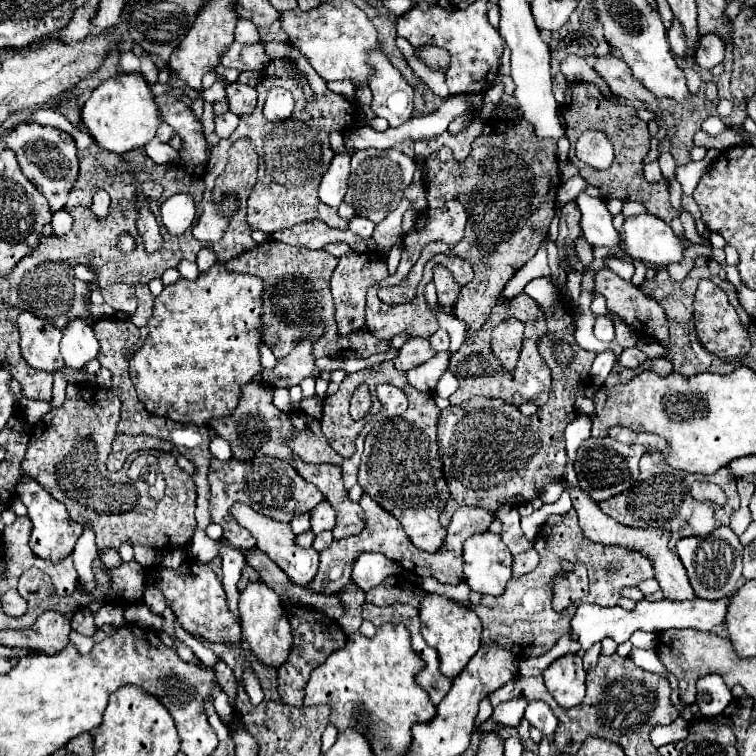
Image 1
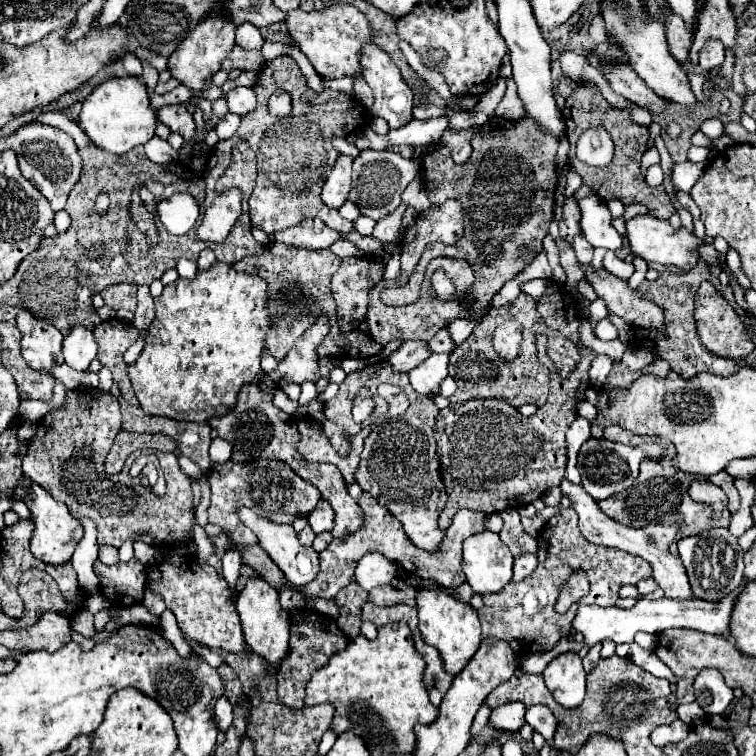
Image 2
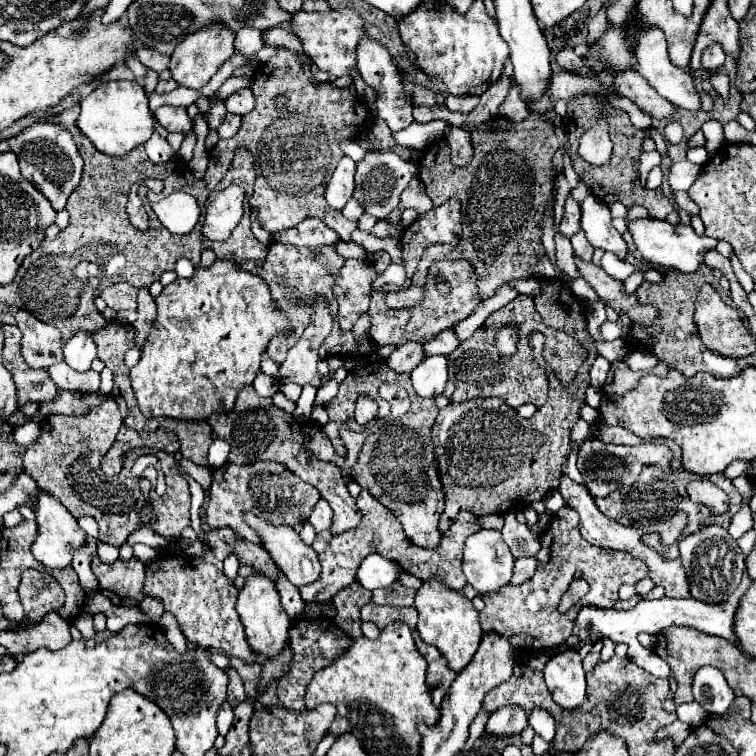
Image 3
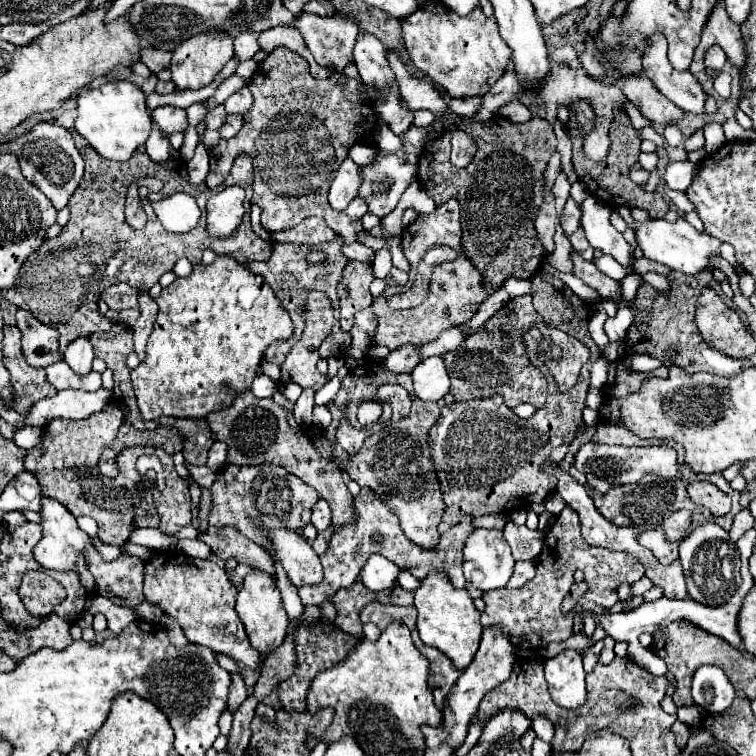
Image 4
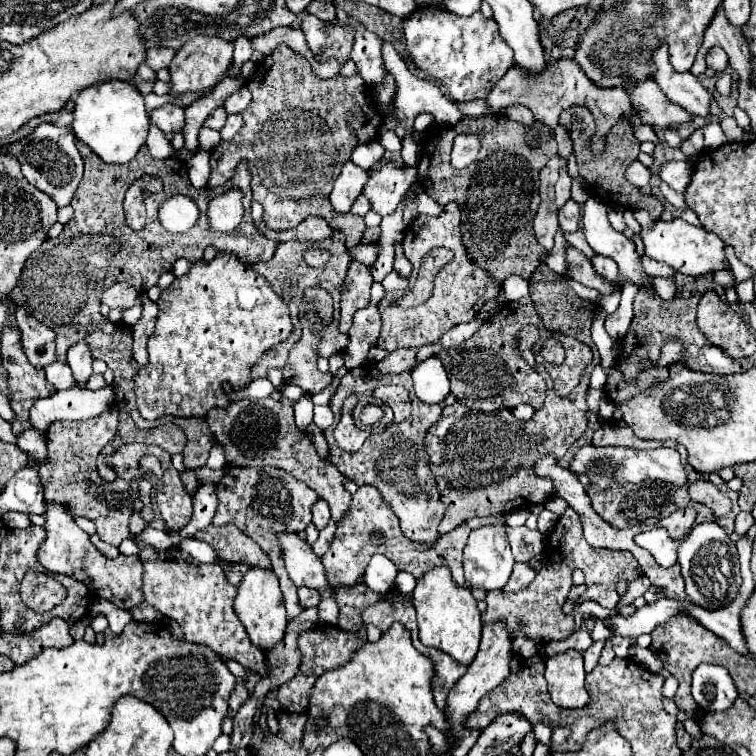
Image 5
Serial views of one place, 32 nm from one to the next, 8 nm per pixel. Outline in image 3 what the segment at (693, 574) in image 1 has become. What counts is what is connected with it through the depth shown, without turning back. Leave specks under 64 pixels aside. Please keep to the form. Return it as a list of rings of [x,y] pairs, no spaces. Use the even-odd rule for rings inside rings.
[[[704,526],[702,530],[680,540],[680,560],[688,576],[692,598],[706,604],[720,604],[730,598],[742,578],[744,558],[736,540],[722,526]]]

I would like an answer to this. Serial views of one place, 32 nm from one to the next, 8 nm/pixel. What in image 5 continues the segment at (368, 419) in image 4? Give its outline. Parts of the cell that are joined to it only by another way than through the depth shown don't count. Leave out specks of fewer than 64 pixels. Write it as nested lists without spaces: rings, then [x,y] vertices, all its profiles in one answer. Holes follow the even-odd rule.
[[[366,406],[366,408],[362,410],[362,414],[360,414],[360,420],[362,420],[362,424],[372,426],[372,424],[376,424],[382,416],[384,416],[384,412],[382,412],[380,406]]]

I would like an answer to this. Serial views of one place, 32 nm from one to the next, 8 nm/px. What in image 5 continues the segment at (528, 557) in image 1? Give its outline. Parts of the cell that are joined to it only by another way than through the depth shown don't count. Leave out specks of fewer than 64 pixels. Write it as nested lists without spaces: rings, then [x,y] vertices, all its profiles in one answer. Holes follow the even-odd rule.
[[[516,562],[514,570],[512,570],[512,576],[510,576],[510,580],[506,582],[506,586],[502,590],[506,590],[506,592],[524,590],[534,580],[534,576],[536,576],[536,572],[530,570],[524,562]]]

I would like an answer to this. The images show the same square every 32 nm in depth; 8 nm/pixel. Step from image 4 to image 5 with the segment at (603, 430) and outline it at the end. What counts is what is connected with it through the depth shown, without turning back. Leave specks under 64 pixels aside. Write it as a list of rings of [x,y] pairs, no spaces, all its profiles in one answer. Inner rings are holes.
[[[602,424],[602,428],[594,432],[592,444],[594,446],[626,446],[626,448],[640,448],[640,450],[656,446],[656,442],[652,440],[640,440],[628,428],[618,428],[612,424]]]

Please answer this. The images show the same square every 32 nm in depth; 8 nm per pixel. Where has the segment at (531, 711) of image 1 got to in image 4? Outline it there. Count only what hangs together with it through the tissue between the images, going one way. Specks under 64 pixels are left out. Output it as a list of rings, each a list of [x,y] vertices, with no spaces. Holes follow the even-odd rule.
[[[536,716],[532,720],[532,730],[536,732],[536,736],[544,742],[550,742],[552,736],[554,736],[554,726],[550,726],[550,720],[548,718],[542,718],[542,716]]]

